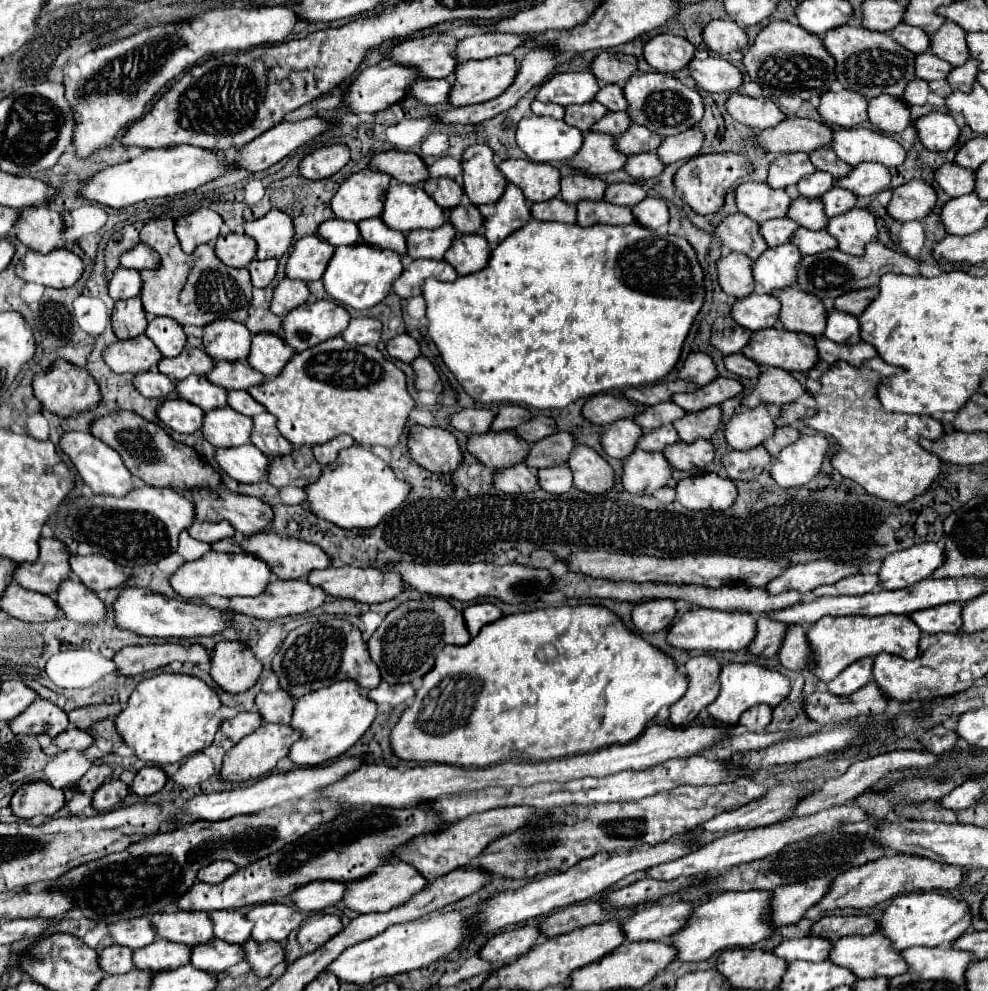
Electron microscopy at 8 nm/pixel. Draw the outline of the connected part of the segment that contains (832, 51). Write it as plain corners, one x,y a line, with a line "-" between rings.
838,26
828,30
822,36
824,48
828,48
828,54
836,60
836,80
864,98
874,98
880,94
900,96
904,86
914,78
912,72
912,60
914,54
896,44
888,34
884,32
868,32
866,28
856,26

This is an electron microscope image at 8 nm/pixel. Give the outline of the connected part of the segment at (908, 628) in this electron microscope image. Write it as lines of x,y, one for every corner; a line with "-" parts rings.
884,614
884,616
822,616
810,630
808,640
814,650
814,674
822,682
834,680
844,668
852,662
878,656
882,652
902,656
912,660
918,656
918,642
920,642
920,628
910,620
908,614

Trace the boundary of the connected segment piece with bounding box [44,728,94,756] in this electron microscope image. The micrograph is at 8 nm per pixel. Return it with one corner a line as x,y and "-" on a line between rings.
68,728
66,732
62,732
60,736
54,738
54,744
44,748
44,752
48,756
52,754
58,754
58,752
64,752
64,750
70,750
70,748
76,748
76,750
86,750
90,744
92,744
92,734
88,734
86,730
80,730
80,728

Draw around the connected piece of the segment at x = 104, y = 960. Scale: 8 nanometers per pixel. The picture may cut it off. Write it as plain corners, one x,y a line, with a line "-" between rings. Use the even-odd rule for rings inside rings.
106,946
98,952
98,964
106,974
126,974
134,968
132,950
120,946

